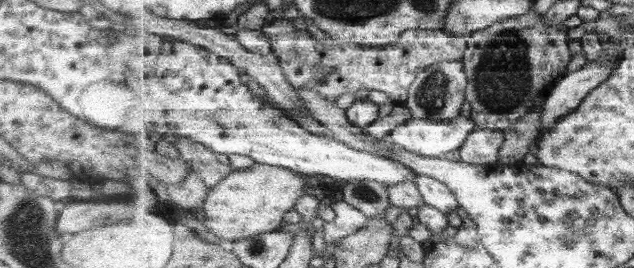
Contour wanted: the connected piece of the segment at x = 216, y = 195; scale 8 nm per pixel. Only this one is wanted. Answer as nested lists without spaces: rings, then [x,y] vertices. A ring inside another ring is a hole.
[[[257,164],[247,168],[247,170],[234,170],[229,176],[223,179],[213,190],[208,193],[203,211],[205,221],[203,225],[214,235],[220,237],[221,242],[228,246],[238,238],[257,236],[269,231],[280,231],[281,226],[286,222],[286,214],[295,209],[299,198],[307,194],[307,182],[303,174],[279,168],[279,166],[267,166],[267,164]]]

